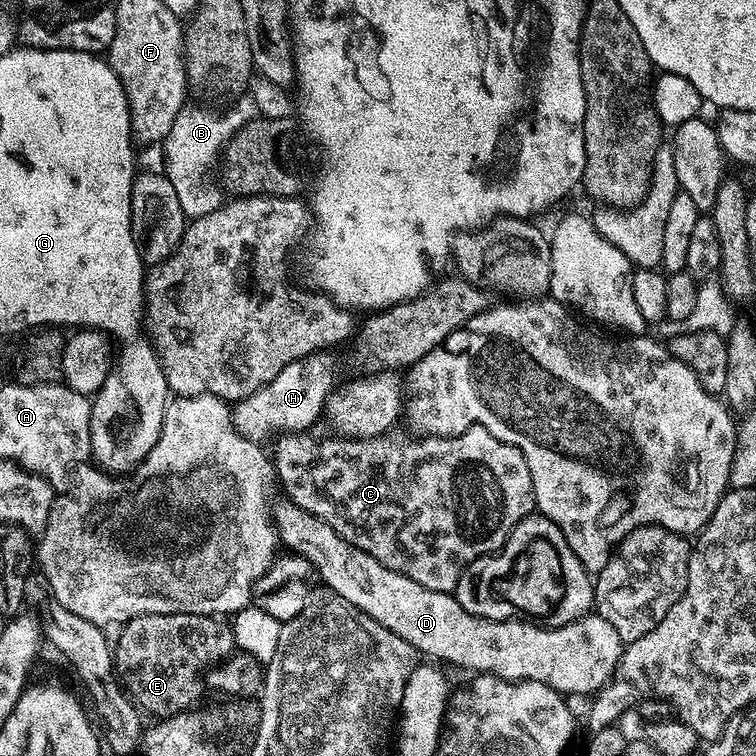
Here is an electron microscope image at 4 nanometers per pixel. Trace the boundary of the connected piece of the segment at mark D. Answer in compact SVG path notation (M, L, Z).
M277 503L274 508L276 530L280 533L283 547L309 560L317 577L322 584L324 580L325 586L329 588L329 593L358 606L358 610L374 618L374 622L386 626L386 630L410 642L410 646L421 657L431 658L444 666L453 664L456 668L465 668L468 674L497 676L503 680L542 682L561 694L595 694L612 679L616 668L620 666L622 641L618 630L614 630L614 626L610 626L610 622L606 622L606 618L598 614L583 616L561 628L542 628L527 620L487 620L475 616L462 610L453 593L426 590L426 586L418 586L418 582L406 578L401 572L382 566L382 562L370 558L370 554L358 550L358 546L346 542L330 526L326 526L326 522L314 518L294 503L283 503Z

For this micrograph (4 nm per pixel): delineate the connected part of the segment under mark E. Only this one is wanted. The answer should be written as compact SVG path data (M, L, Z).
M146 614L128 621L119 632L120 637L114 640L116 679L141 713L149 712L160 720L195 709L204 692L204 675L219 669L236 648L231 623L202 614Z

